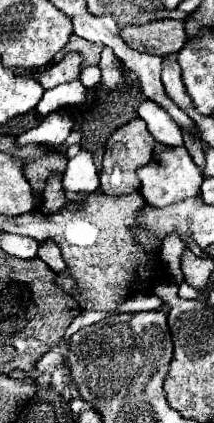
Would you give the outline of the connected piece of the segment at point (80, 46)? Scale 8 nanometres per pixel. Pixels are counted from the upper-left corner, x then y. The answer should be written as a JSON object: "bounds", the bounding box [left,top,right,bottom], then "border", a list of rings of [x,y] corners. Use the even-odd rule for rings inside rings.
{"bounds":[52,36,102,68],"border":[[[70,36],[70,42],[66,44],[66,48],[62,48],[62,54],[54,56],[52,64],[58,64],[62,60],[62,56],[66,56],[68,52],[78,52],[82,56],[82,68],[86,66],[98,66],[100,62],[100,52],[102,52],[102,44],[96,44],[96,42],[90,42],[90,40],[84,40],[84,38],[78,38],[78,36]]]}

